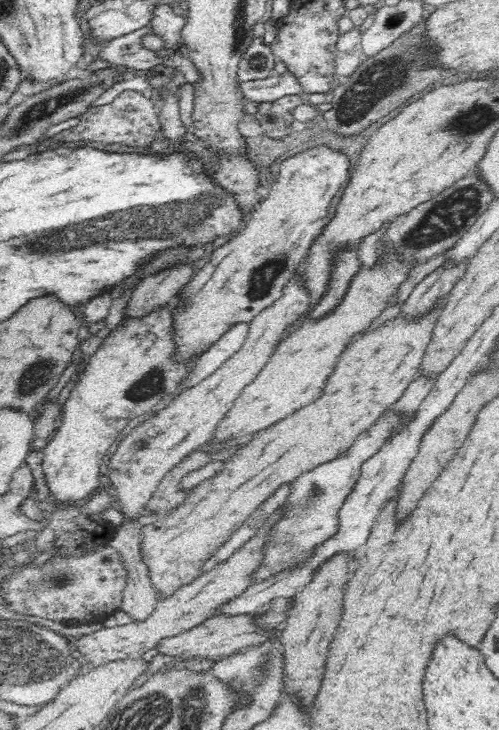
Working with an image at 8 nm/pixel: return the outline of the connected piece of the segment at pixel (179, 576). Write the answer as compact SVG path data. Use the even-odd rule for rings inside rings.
M438 304L438 306L434 306L426 316L422 316L422 318L418 318L418 320L406 320L398 315L398 317L386 321L383 325L380 325L373 332L364 334L364 338L358 338L358 342L356 344L352 344L352 346L348 346L346 350L341 352L339 359L337 360L336 366L333 368L329 377L326 377L326 384L324 384L324 390L322 390L322 396L314 402L314 404L310 404L310 406L306 406L306 408L302 408L300 412L296 412L296 414L292 414L292 416L288 416L288 418L284 418L282 422L278 422L278 424L274 424L274 426L270 426L270 428L266 428L266 430L262 430L262 432L258 432L258 434L254 434L244 446L240 446L226 462L224 462L224 466L220 467L220 470L214 474L214 476L210 476L210 478L205 478L197 484L193 486L190 490L185 492L185 497L182 499L180 504L177 504L176 507L171 508L165 515L159 516L154 522L151 524L146 524L142 528L142 536L140 541L140 552L142 552L141 561L144 563L144 566L147 568L147 573L150 579L150 583L152 583L152 587L156 593L158 593L159 601L165 600L173 596L178 589L182 586L191 584L193 580L196 580L198 576L201 575L201 569L206 562L206 560L214 559L214 554L216 551L224 544L236 529L240 528L241 524L266 500L270 498L276 490L282 488L285 484L290 484L293 480L296 480L298 476L304 474L304 472L308 472L313 468L316 468L318 464L324 464L325 462L330 462L330 460L334 460L334 458L338 458L340 454L344 452L344 450L348 450L354 439L362 432L362 430L366 430L388 406L392 406L400 396L402 396L403 392L408 388L408 385L416 376L418 376L418 368L420 368L420 362L422 362L422 356L424 356L424 350L428 348L428 342L430 342L430 334L432 334L433 326L435 320L438 318L439 312L441 311L441 306L444 304Z

